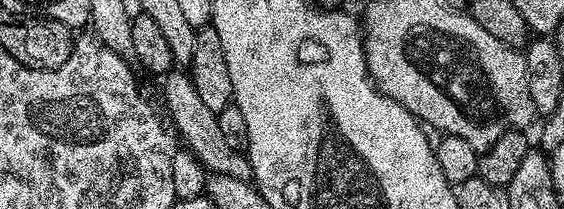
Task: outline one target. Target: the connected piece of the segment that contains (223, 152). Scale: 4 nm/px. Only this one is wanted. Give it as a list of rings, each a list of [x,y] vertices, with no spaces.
[[[174,68],[164,75],[161,90],[165,93],[165,104],[169,108],[169,116],[173,120],[171,126],[179,135],[180,141],[194,154],[206,171],[212,175],[235,176],[244,182],[253,177],[253,169],[244,153],[227,145],[227,140],[219,128],[217,114],[203,104],[199,92],[195,92],[195,84],[189,79],[184,69]]]

